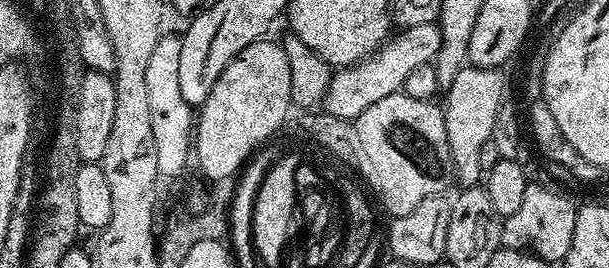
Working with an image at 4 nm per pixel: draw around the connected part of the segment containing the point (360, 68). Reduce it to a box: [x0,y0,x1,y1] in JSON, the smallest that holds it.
[323,22,441,120]

